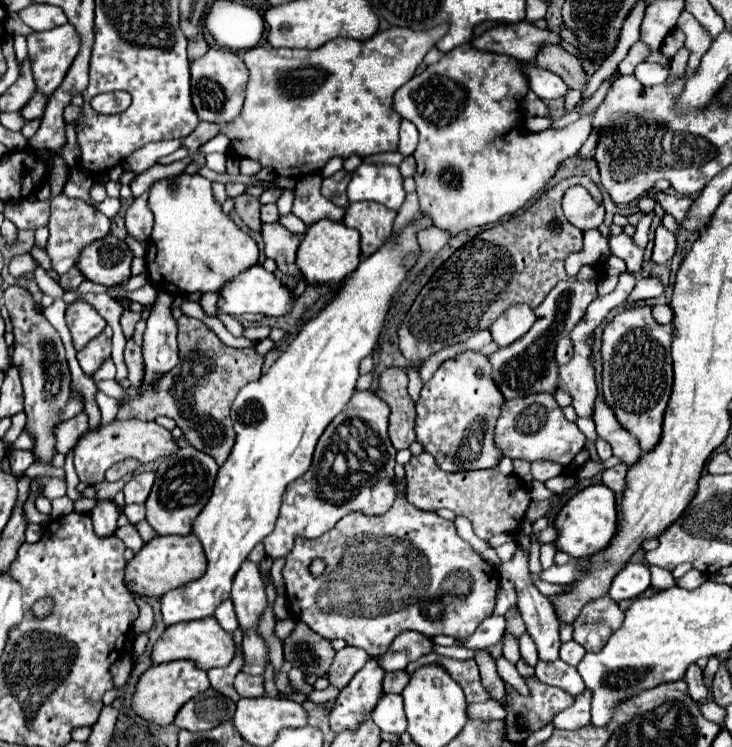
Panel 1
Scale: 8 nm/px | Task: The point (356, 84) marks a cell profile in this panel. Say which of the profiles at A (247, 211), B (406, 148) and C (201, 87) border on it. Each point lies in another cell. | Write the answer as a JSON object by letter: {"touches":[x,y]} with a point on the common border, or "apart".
{"A":"apart","B":{"touches":[398,134]},"C":{"touches":[244,91]}}

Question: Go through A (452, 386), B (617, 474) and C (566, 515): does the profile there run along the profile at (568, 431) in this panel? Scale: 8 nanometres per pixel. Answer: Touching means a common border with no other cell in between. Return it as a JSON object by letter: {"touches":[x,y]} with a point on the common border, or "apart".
{"A":{"touches":[495,429]},"B":"apart","C":"apart"}

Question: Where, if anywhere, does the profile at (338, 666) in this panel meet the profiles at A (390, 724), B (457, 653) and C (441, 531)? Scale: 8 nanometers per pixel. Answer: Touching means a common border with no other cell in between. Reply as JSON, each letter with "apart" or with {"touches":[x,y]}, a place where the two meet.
{"A":"apart","B":"apart","C":{"touches":[361,649]}}

